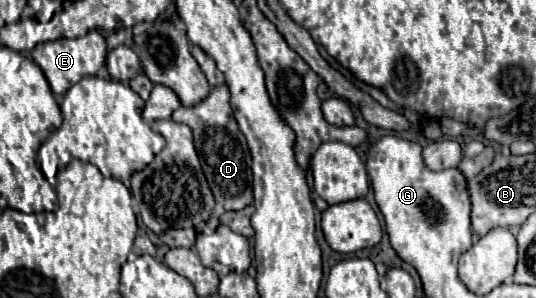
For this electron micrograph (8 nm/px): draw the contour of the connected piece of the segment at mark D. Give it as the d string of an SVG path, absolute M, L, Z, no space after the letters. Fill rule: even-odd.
M214 86L204 100L190 108L180 106L172 114L172 120L192 128L196 152L200 156L200 164L204 168L204 176L212 188L216 204L224 210L242 210L252 204L252 156L246 138L232 116L228 86Z

